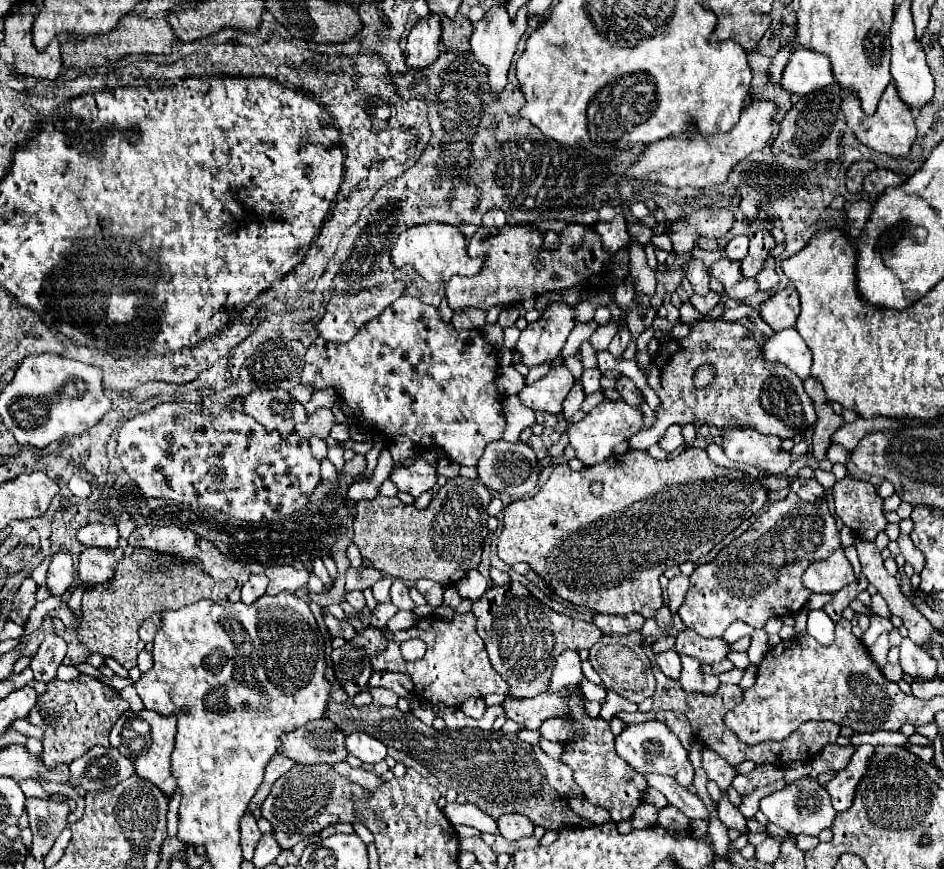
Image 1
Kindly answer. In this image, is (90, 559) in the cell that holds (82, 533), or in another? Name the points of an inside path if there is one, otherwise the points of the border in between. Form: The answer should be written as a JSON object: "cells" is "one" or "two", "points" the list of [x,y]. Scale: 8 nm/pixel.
{"cells":"two","points":[[83,548],[91,547],[102,548],[107,550],[116,550],[119,547]]}

